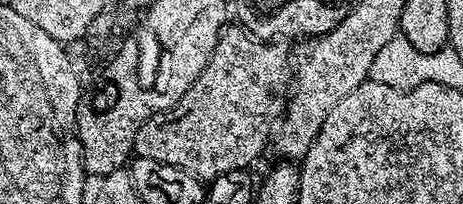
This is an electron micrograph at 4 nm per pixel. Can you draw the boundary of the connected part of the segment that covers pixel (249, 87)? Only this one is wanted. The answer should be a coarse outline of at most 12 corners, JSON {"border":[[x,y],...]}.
{"border":[[237,23],[133,156],[203,183],[249,170],[284,113],[277,55]]}

